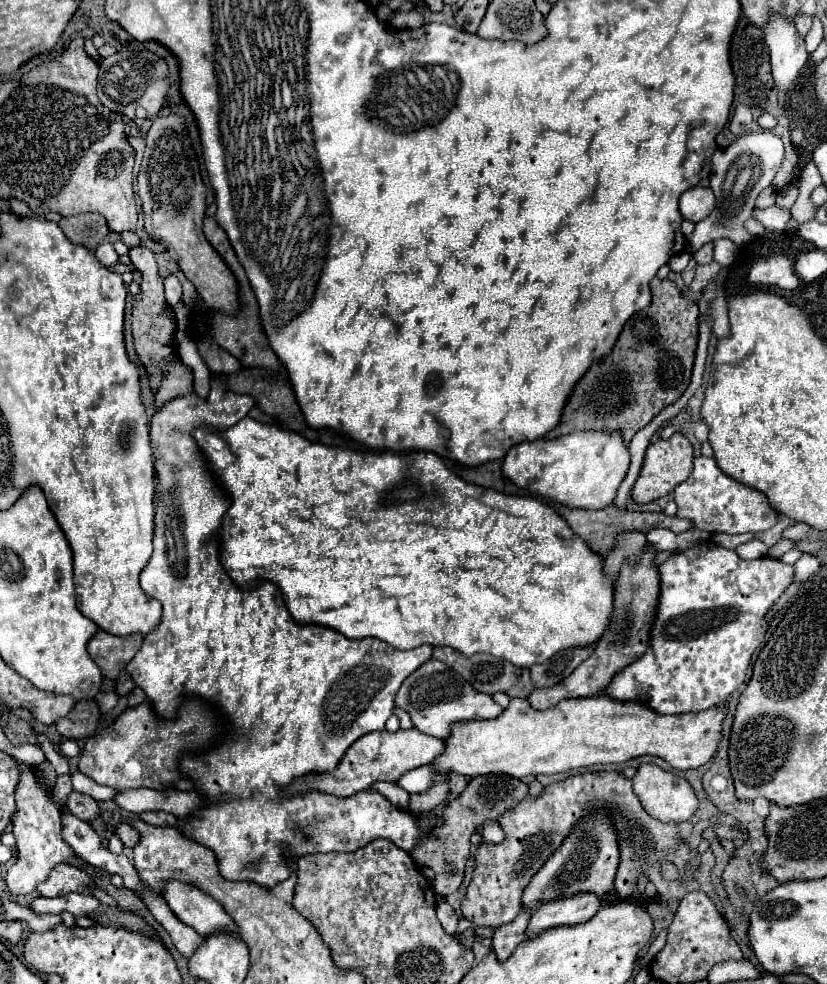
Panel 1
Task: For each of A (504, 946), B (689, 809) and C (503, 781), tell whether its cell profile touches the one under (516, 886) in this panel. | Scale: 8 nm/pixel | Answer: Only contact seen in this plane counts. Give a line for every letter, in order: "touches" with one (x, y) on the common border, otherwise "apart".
A: touches (509, 921)
B: touches (644, 808)
C: touches (512, 808)

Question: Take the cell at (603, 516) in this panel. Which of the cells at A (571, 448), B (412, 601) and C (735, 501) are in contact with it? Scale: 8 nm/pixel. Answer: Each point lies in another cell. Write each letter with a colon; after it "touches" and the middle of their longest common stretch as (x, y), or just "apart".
A: touches (578, 508)
B: touches (574, 531)
C: touches (686, 518)

